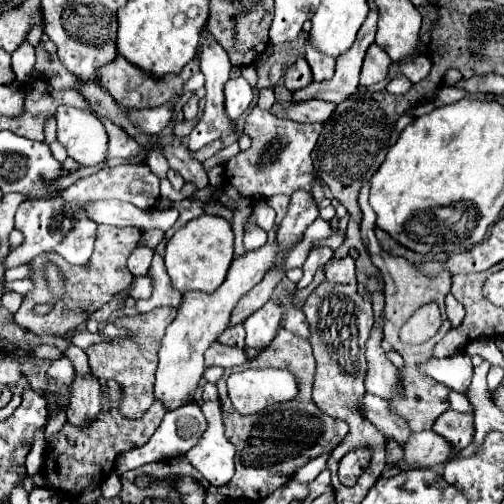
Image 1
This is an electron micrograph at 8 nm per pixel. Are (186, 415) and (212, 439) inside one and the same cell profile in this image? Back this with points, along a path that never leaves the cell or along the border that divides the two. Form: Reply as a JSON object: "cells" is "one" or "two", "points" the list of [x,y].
{"cells":"two","points":[[184,455],[186,451],[189,451],[199,442],[201,436],[205,433],[206,418],[201,412],[201,407]]}

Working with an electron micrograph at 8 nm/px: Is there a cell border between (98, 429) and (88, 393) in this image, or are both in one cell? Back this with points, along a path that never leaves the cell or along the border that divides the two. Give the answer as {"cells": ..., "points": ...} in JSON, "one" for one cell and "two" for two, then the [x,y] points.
{"cells":"two","points":[[67,423],[79,428],[85,427],[86,423],[97,419],[102,409]]}

